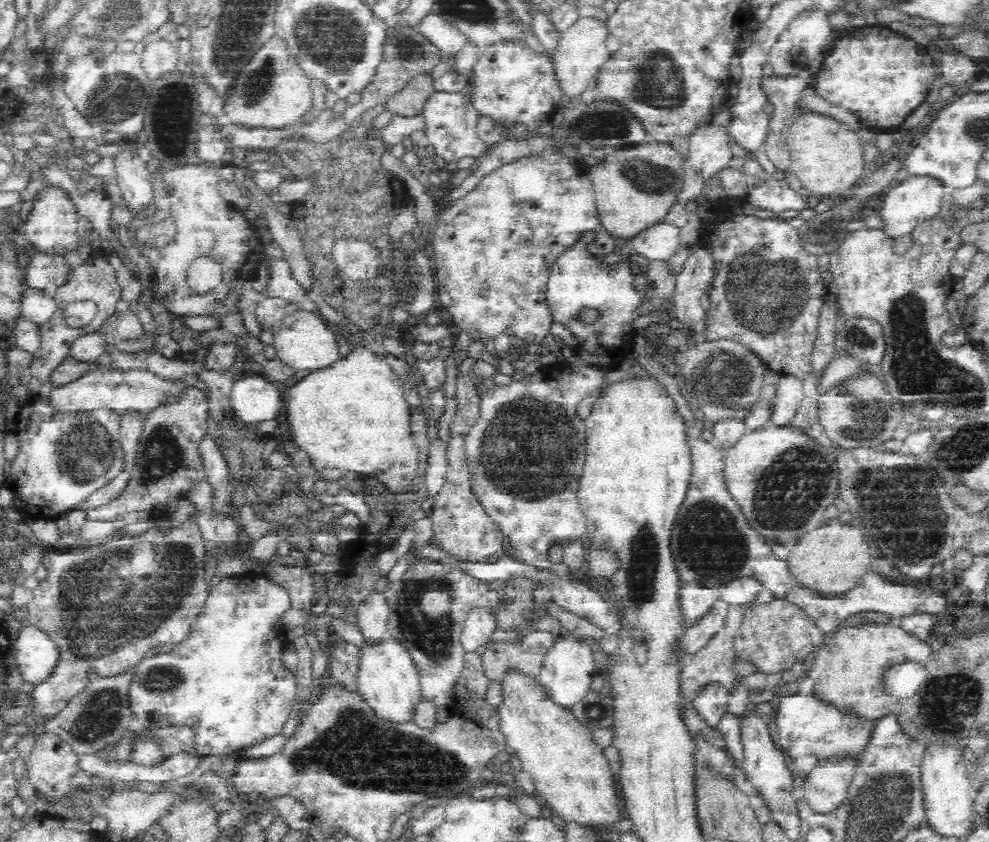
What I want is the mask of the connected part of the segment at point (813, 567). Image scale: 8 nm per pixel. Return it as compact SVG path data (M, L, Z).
M842 518L826 520L810 532L798 538L787 561L790 573L801 585L830 595L841 595L858 584L871 571L872 556L864 530L852 528Z

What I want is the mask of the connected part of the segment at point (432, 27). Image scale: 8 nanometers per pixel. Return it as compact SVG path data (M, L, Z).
M432 10L420 19L418 28L440 49L442 62L456 59L467 39L467 36L464 36L462 31L446 20L446 17L440 16Z

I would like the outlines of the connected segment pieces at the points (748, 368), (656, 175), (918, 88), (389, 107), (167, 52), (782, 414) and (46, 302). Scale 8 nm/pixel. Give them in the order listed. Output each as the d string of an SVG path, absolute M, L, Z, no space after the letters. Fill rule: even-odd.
M723 339L691 344L683 352L676 350L671 357L689 394L700 403L710 400L718 405L745 409L759 400L766 366L758 355L738 342Z
M647 139L640 146L617 149L612 155L604 154L602 164L590 167L590 179L596 197L595 209L601 227L614 239L631 240L646 229L665 222L670 207L678 201L683 187L683 160L668 143L658 143Z
M865 25L845 30L822 58L814 89L820 98L862 119L863 127L892 132L925 101L938 75L934 60L918 52L917 44L892 31L891 26ZM922 54L922 56L918 56Z
M420 76L406 84L398 94L395 94L386 104L385 110L396 116L414 116L422 111L428 97L432 94L433 79Z
M155 37L147 42L139 53L141 55L141 67L146 72L150 82L162 78L168 72L177 70L176 60L178 58L176 56L180 54L177 52L176 44Z
M781 374L774 392L772 414L768 423L774 426L791 425L804 398L802 381L794 376Z
M28 289L22 298L19 320L42 327L51 320L56 310L57 305L53 298L45 296L42 292Z

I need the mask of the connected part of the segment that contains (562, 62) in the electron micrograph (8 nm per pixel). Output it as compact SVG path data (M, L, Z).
M580 16L561 34L558 50L554 51L553 66L556 76L565 88L562 102L580 96L590 80L596 76L598 68L609 60L610 52L606 48L609 33L608 21L600 20L596 16Z

